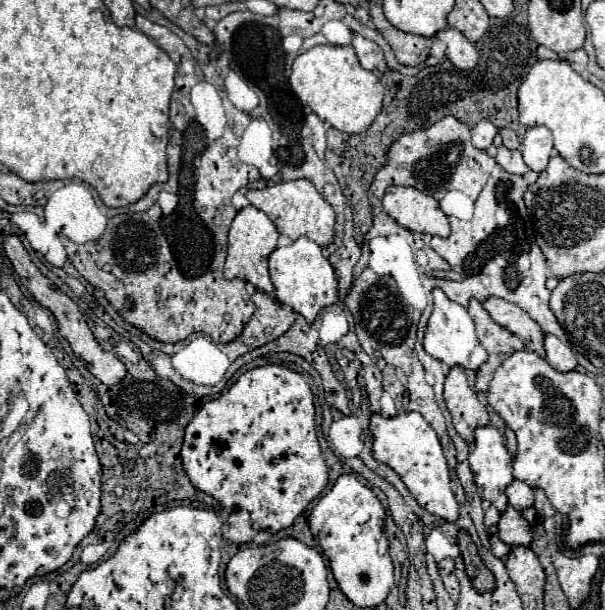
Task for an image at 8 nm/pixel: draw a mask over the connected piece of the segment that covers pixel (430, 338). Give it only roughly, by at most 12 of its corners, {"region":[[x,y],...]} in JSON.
{"region":[[433,289],[423,347],[477,371],[487,353],[471,315]]}

